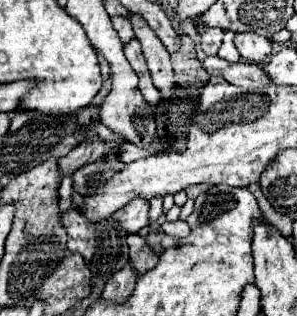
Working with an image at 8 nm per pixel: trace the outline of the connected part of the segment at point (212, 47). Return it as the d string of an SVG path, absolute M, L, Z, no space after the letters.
M195 16L193 18L193 24L199 32L199 40L201 40L201 48L203 52L209 56L209 54L217 54L219 46L221 46L221 40L223 40L223 30L221 28L209 28L203 24L203 18L201 16Z

